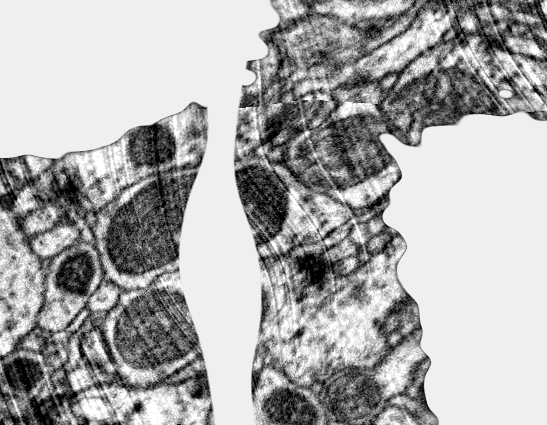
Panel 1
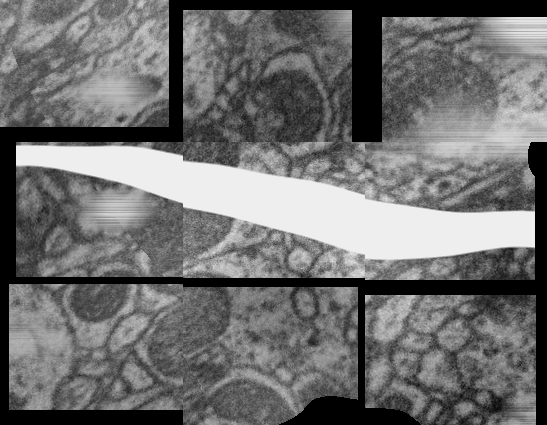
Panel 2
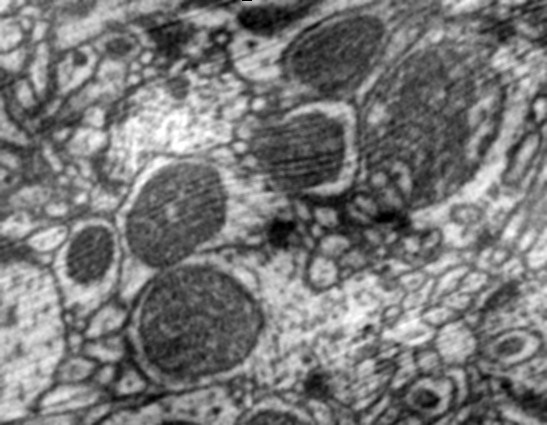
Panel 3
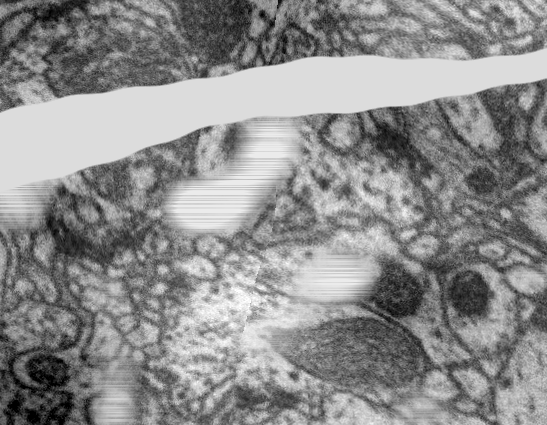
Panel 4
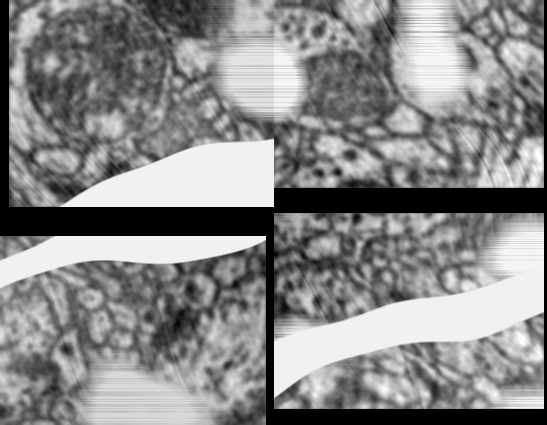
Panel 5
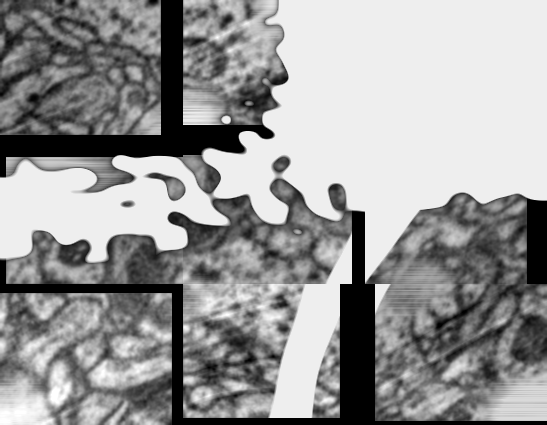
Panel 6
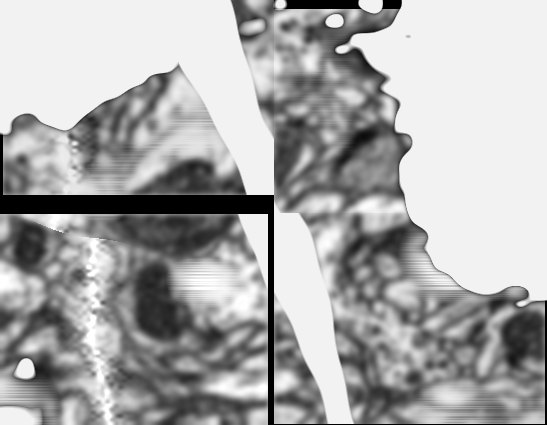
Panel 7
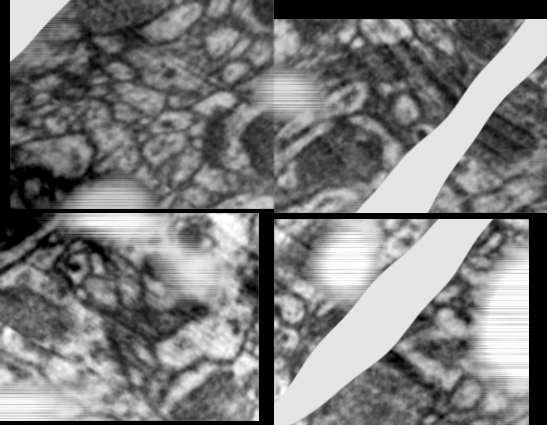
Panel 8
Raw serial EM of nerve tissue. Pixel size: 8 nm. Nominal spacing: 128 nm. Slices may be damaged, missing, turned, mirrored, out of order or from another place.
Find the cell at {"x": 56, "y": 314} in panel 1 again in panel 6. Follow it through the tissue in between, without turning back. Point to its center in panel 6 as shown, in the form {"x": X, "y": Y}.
{"x": 76, "y": 263}

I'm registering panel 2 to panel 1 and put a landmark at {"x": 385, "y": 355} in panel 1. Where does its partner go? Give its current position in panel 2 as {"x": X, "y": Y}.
{"x": 347, "y": 357}

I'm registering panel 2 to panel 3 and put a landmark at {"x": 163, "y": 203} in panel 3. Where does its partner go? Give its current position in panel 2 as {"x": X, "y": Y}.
{"x": 182, "y": 213}

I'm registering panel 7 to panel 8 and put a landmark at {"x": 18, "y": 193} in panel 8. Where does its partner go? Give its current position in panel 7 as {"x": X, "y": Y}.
{"x": 244, "y": 414}

